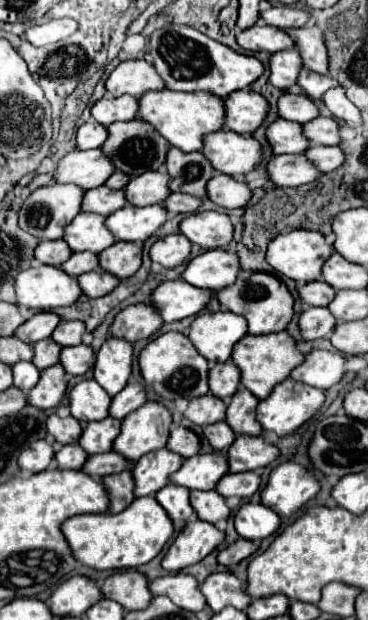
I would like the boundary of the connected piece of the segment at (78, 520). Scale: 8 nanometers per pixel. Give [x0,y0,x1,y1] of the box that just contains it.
[63,497,173,569]

